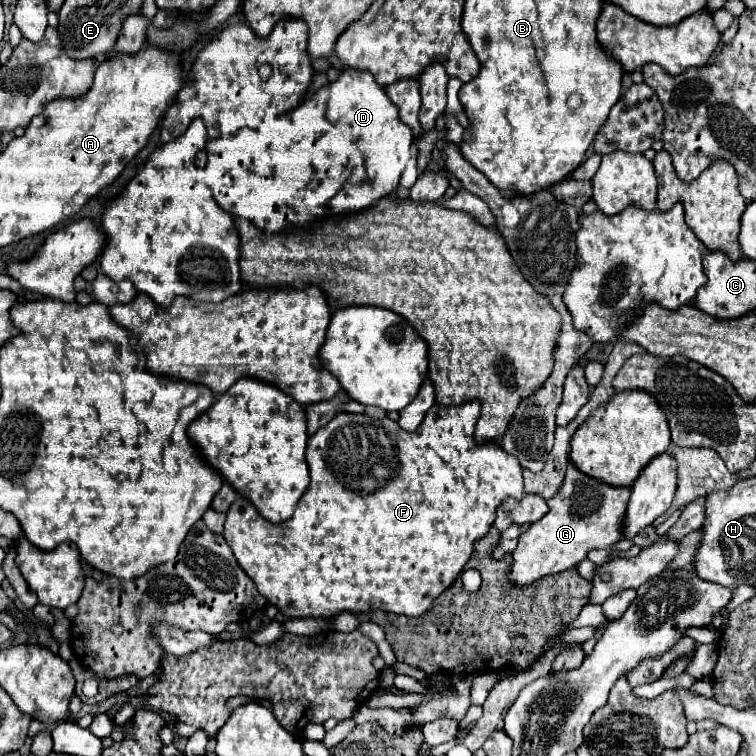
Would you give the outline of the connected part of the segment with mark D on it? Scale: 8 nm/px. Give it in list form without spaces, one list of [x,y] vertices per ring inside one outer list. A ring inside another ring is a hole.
[[[346,68],[338,80],[322,86],[318,92],[314,94],[304,94],[304,100],[300,100],[300,104],[296,106],[296,110],[286,112],[284,116],[276,116],[272,122],[268,122],[262,128],[244,128],[232,136],[220,136],[216,140],[208,140],[206,152],[208,152],[208,164],[206,164],[206,175],[200,170],[202,182],[208,184],[208,188],[212,188],[214,192],[214,200],[218,202],[220,208],[224,208],[224,212],[250,220],[252,224],[256,224],[256,228],[268,232],[268,234],[276,234],[276,232],[286,232],[288,226],[292,228],[310,228],[310,224],[314,224],[320,218],[326,218],[330,214],[334,216],[348,216],[348,214],[356,214],[356,212],[364,212],[370,210],[382,196],[390,196],[396,192],[398,184],[400,184],[400,176],[404,172],[404,166],[410,158],[410,144],[412,144],[412,130],[400,122],[398,118],[398,108],[390,102],[390,98],[386,96],[386,90],[380,88],[376,84],[376,80],[372,80],[370,72],[360,72],[354,68]]]

